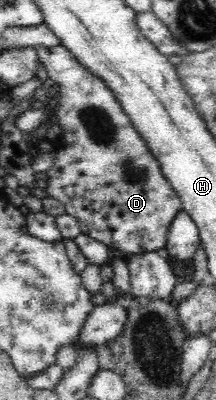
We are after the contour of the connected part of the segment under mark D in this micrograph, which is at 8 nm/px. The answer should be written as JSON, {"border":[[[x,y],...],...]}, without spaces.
{"border":[[[62,45],[38,47],[35,51],[47,71],[47,77],[54,81],[51,91],[57,100],[53,123],[62,129],[56,142],[54,164],[47,171],[48,195],[64,204],[66,214],[77,218],[81,233],[110,249],[119,250],[125,256],[164,250],[170,222],[181,211],[183,203],[162,173],[161,163],[149,150],[146,140],[136,130],[104,80],[82,66]]]}

